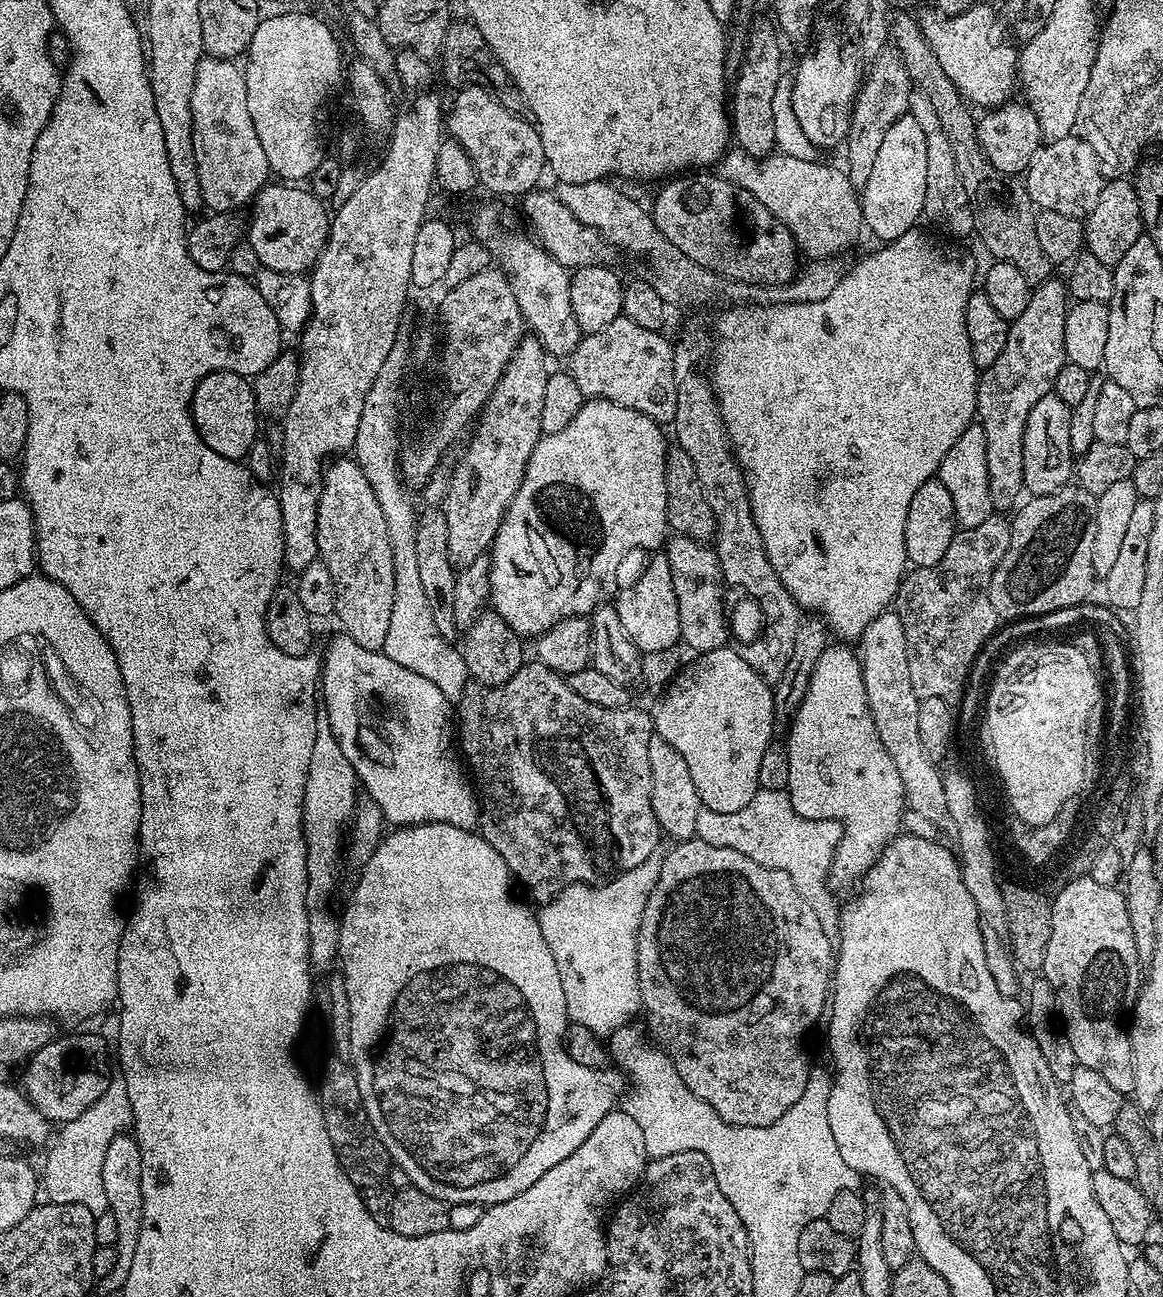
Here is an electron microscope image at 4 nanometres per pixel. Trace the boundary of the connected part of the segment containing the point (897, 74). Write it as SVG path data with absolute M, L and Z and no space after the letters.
M895 46L884 47L871 57L870 62L872 65L863 73L860 90L856 93L856 101L852 107L852 122L846 141L846 149L848 148L846 171L850 182L857 190L862 190L866 182L870 182L870 173L886 133L890 131L890 126L894 126L894 122L898 122L900 116L907 113L910 94L914 91L910 74Z

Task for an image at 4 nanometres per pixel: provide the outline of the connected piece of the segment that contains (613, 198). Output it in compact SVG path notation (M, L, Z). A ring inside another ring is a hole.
M591 180L590 182L557 183L554 194L578 222L593 228L604 243L613 249L621 248L624 252L633 252L636 256L646 256L659 273L656 277L664 293L664 302L669 306L675 304L696 304L707 296L721 296L733 305L737 304L801 304L802 302L822 302L834 291L834 286L843 278L846 268L836 258L813 259L809 268L799 273L791 284L743 284L737 280L726 280L717 272L690 262L678 246L670 243L658 230L652 220L652 213L636 200L631 200L624 192L615 188L615 183L608 180Z

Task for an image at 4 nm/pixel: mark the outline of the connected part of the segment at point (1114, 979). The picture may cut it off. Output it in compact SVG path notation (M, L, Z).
M1089 875L1080 876L1069 884L1063 885L1059 889L1061 892L1054 896L1052 900L1052 921L1050 922L1050 943L1046 945L1046 962L1042 969L1043 979L1050 982L1050 986L1056 995L1056 1006L1059 1019L1062 1021L1062 1035L1068 1039L1070 1050L1074 1054L1077 1065L1081 1068L1095 1070L1114 1086L1114 1090L1125 1094L1131 1094L1134 1090L1134 1058L1130 1054L1130 1042L1128 1041L1128 1030L1126 1027L1126 1017L1131 1013L1136 1004L1136 997L1140 995L1142 987L1142 965L1138 958L1138 950L1134 950L1134 933L1130 931L1130 914L1126 914L1126 902L1123 891L1119 887L1111 888L1102 886L1102 882L1094 882L1094 878Z

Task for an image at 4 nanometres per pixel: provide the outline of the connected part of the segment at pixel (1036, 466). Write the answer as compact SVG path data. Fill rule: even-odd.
M1054 394L1038 398L1030 418L1026 418L1026 434L1022 442L1022 474L1024 492L1029 497L1054 494L1065 487L1074 476L1074 454L1070 450L1071 408Z

